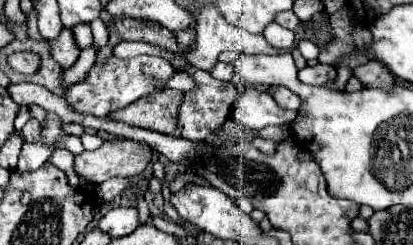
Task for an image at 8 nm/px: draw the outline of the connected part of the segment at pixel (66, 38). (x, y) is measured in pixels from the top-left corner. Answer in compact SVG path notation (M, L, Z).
M63 28L61 36L57 40L51 40L49 44L51 44L53 58L57 58L57 62L61 62L63 68L73 66L77 56L79 56L79 52L81 52L77 42L75 42L75 38L73 38L73 30L71 28Z

